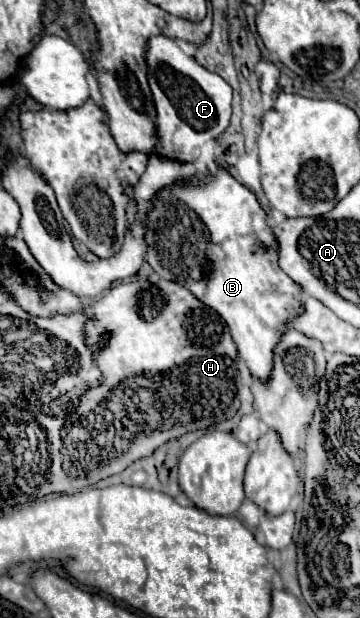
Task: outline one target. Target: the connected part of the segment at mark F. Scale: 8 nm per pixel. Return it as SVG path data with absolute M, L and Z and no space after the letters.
M154 35L148 39L146 65L148 85L156 107L154 137L158 143L152 153L172 161L190 163L198 159L206 141L218 137L228 127L232 89L220 75L204 69L192 57L184 55L182 49L166 35Z

